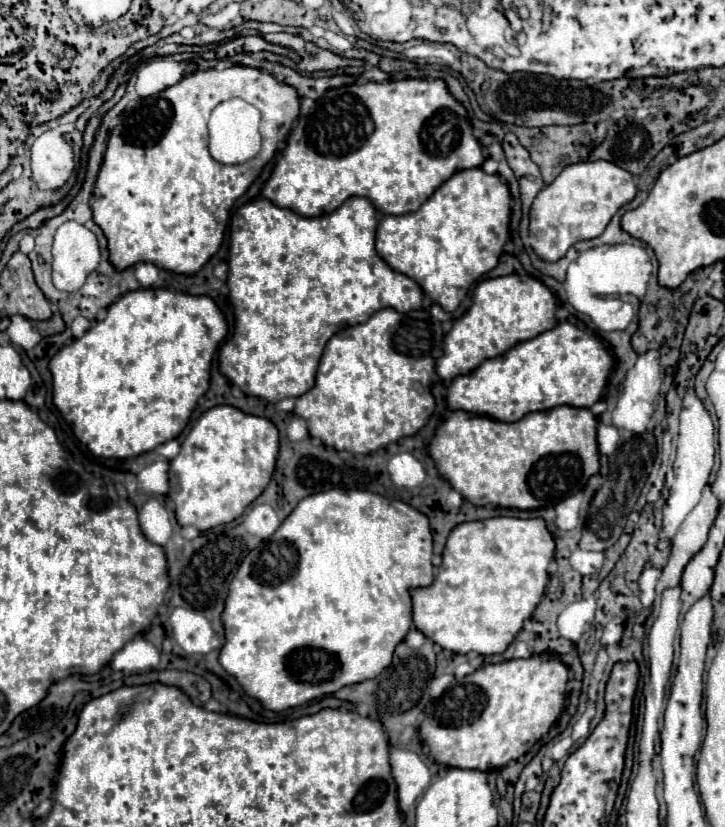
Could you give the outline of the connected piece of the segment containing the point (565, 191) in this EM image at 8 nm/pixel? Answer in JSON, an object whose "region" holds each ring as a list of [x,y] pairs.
{"region":[[[605,160],[571,164],[537,194],[529,214],[529,242],[543,260],[559,260],[575,242],[601,236],[611,216],[633,198],[635,182],[627,170]]]}

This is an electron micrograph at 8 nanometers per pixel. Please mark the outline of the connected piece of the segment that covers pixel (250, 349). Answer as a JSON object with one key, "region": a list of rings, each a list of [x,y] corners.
{"region":[[[261,198],[261,200],[255,200],[255,202],[241,206],[231,216],[231,226],[229,226],[231,228],[231,248],[229,248],[229,262],[227,262],[229,264],[227,286],[229,286],[233,312],[235,312],[235,330],[233,330],[231,340],[227,340],[219,350],[219,370],[231,384],[237,384],[245,394],[251,394],[251,396],[257,396],[257,398],[263,398],[263,400],[269,400],[269,402],[279,402],[283,398],[297,398],[297,396],[305,394],[309,388],[313,388],[317,364],[319,364],[319,358],[323,354],[323,348],[329,342],[329,338],[341,330],[341,326],[361,324],[361,322],[369,320],[369,316],[373,316],[375,312],[379,312],[383,308],[393,308],[397,312],[409,312],[409,310],[421,308],[421,300],[423,300],[421,286],[415,280],[391,270],[385,264],[385,260],[381,260],[381,256],[377,256],[377,250],[375,250],[377,224],[379,224],[377,222],[377,210],[365,198],[349,198],[335,212],[325,214],[325,216],[317,216],[317,218],[299,216],[297,212],[293,212],[289,208],[275,206],[271,200]]]}

